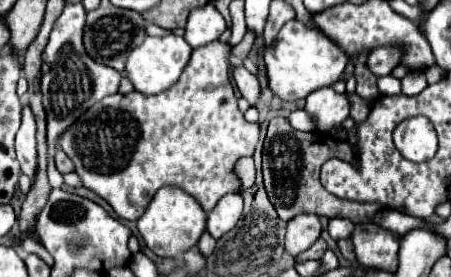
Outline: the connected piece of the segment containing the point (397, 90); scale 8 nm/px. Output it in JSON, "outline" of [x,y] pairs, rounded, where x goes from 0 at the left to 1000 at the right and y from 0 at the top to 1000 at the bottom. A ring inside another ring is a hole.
{"outline":[[[845,274],[836,289],[836,318],[840,318],[840,339],[889,339],[889,296],[876,282],[876,274]]]}

